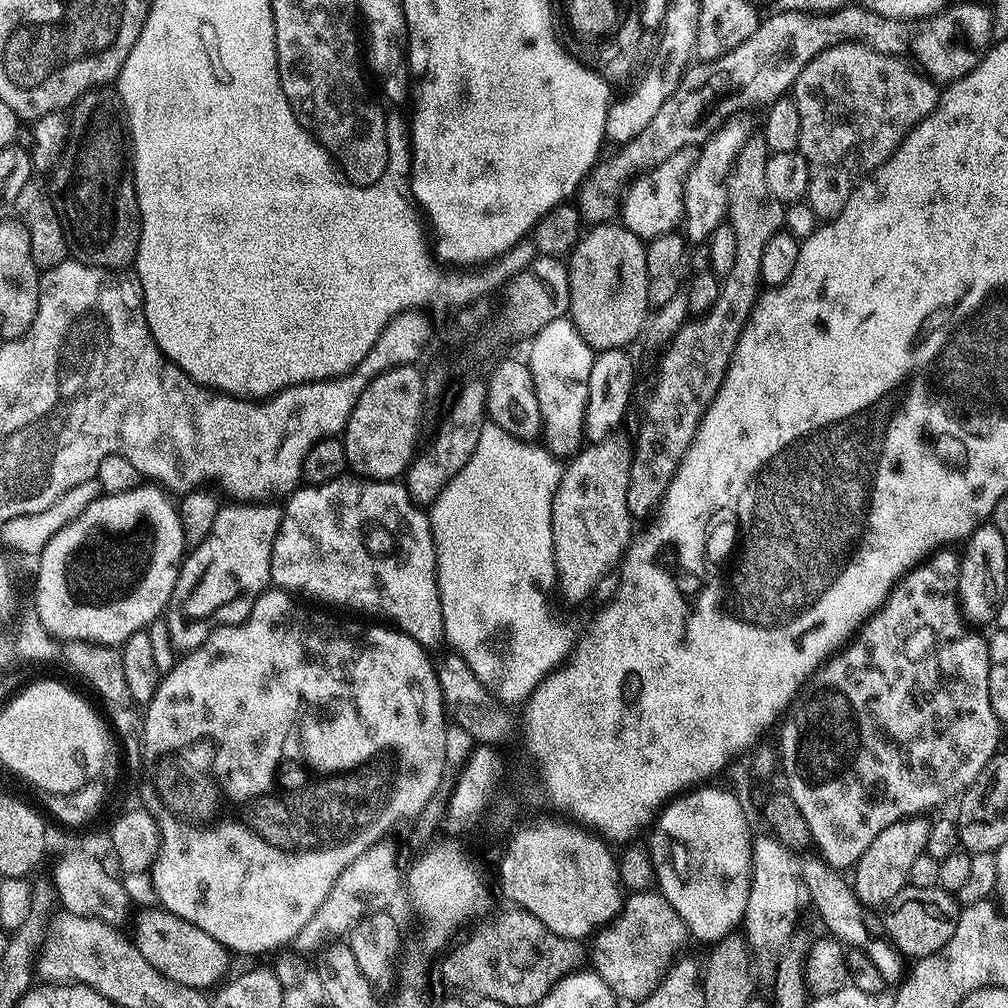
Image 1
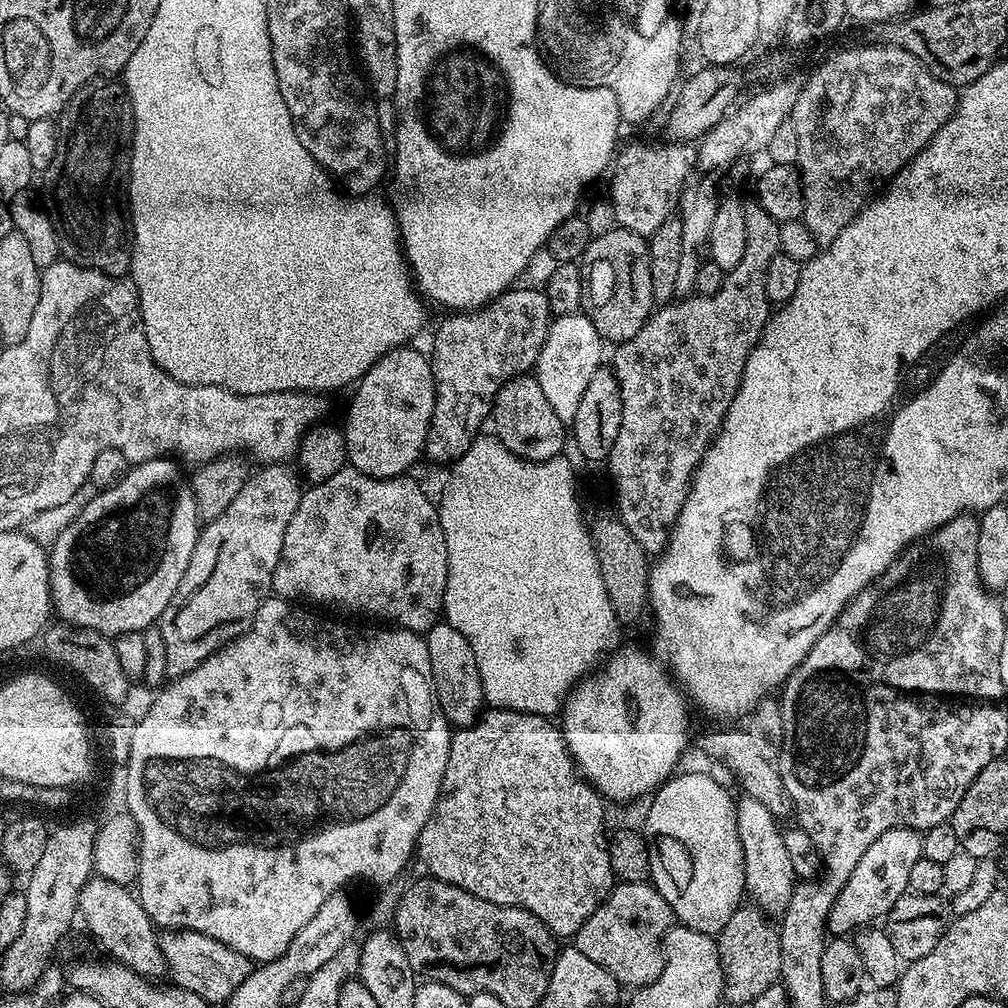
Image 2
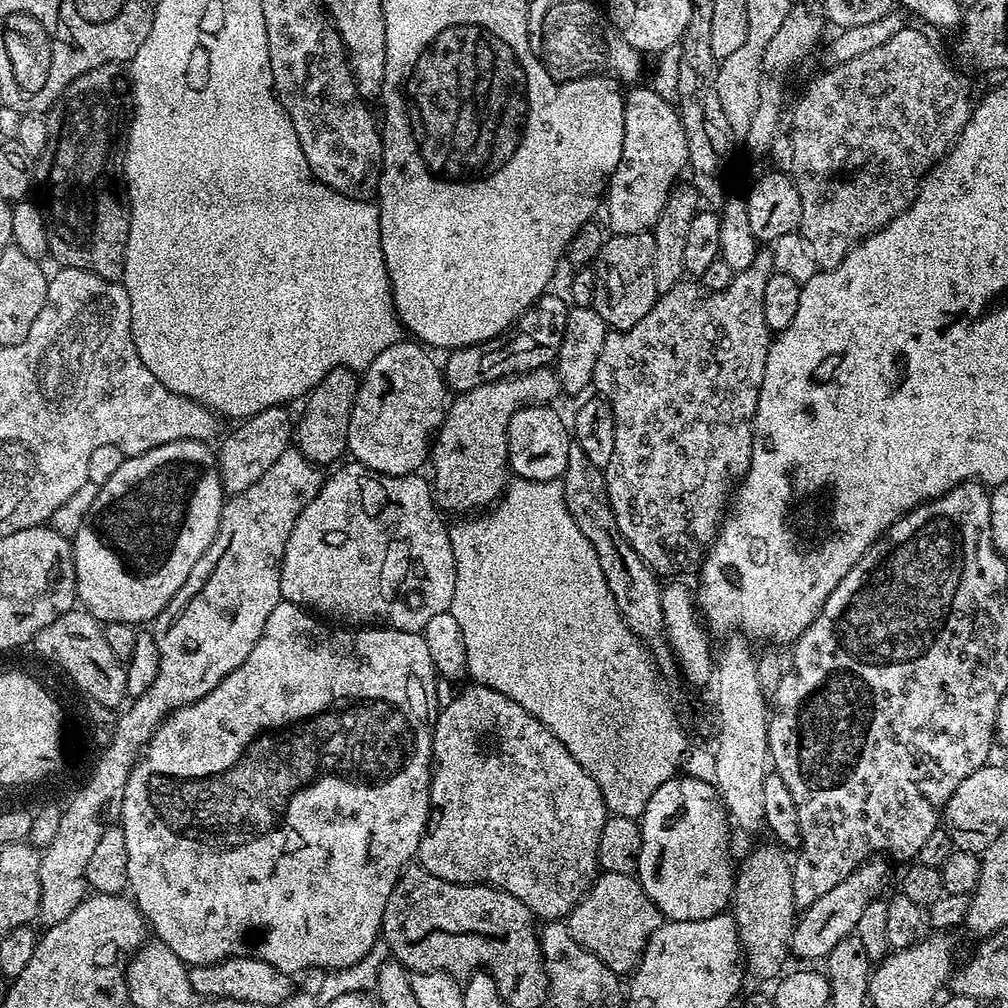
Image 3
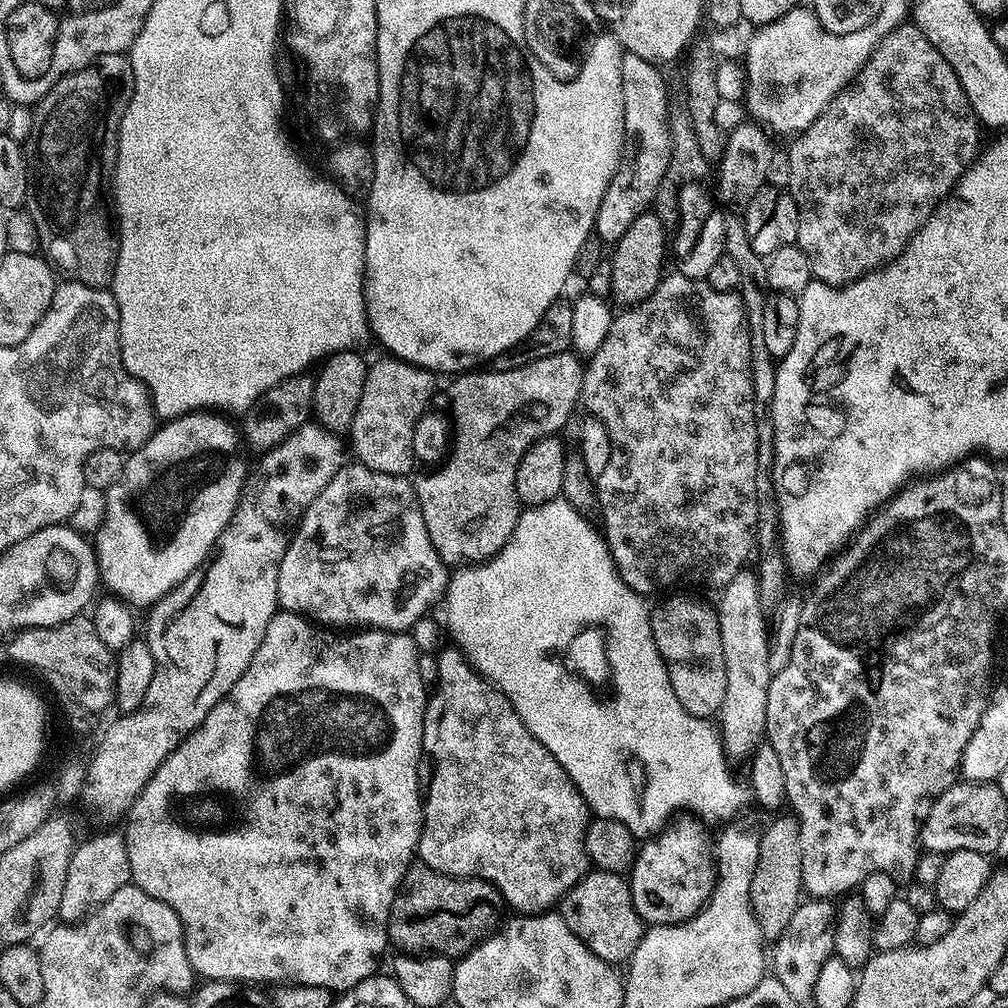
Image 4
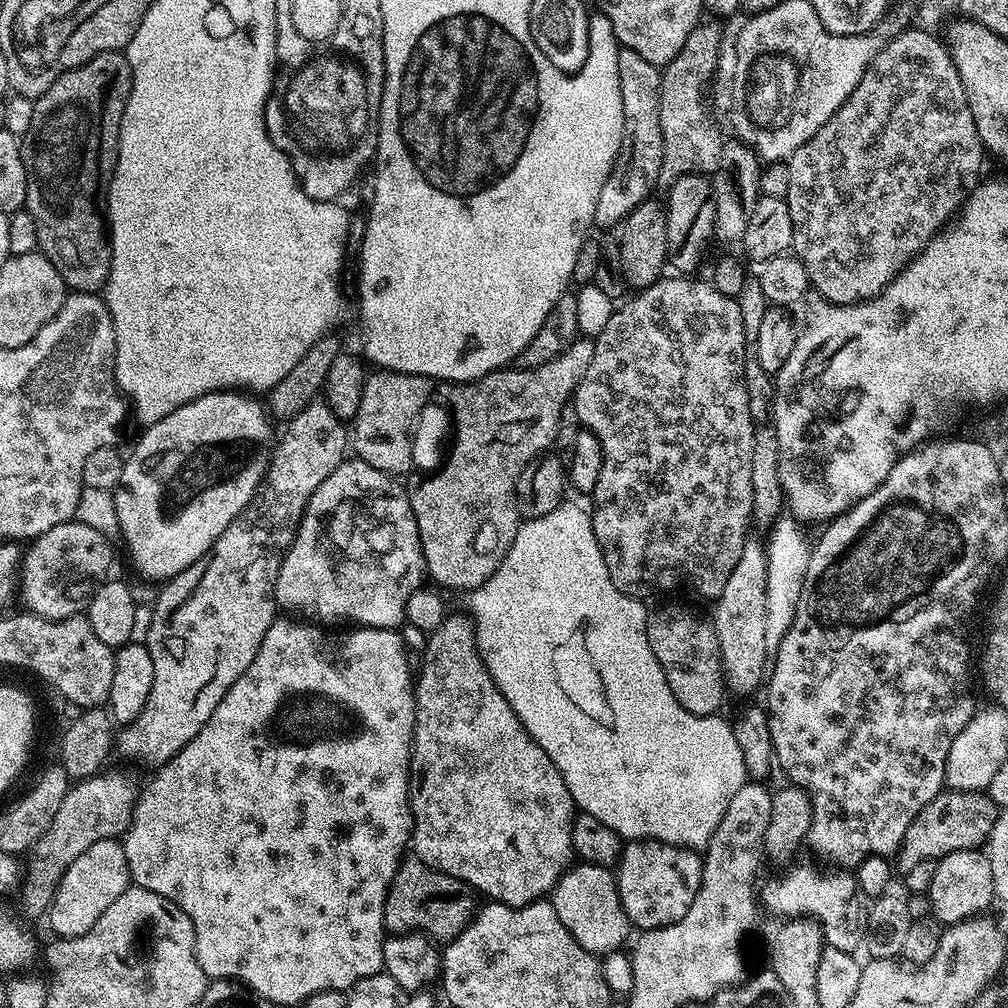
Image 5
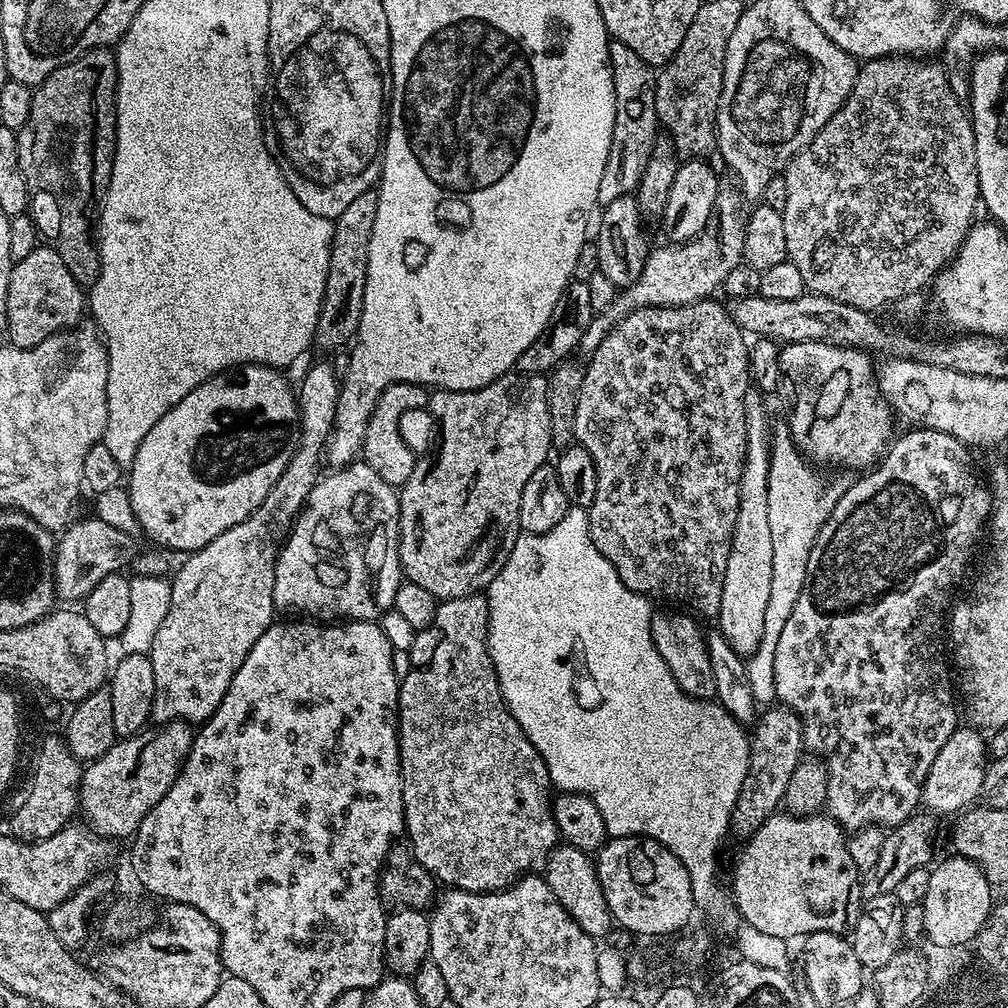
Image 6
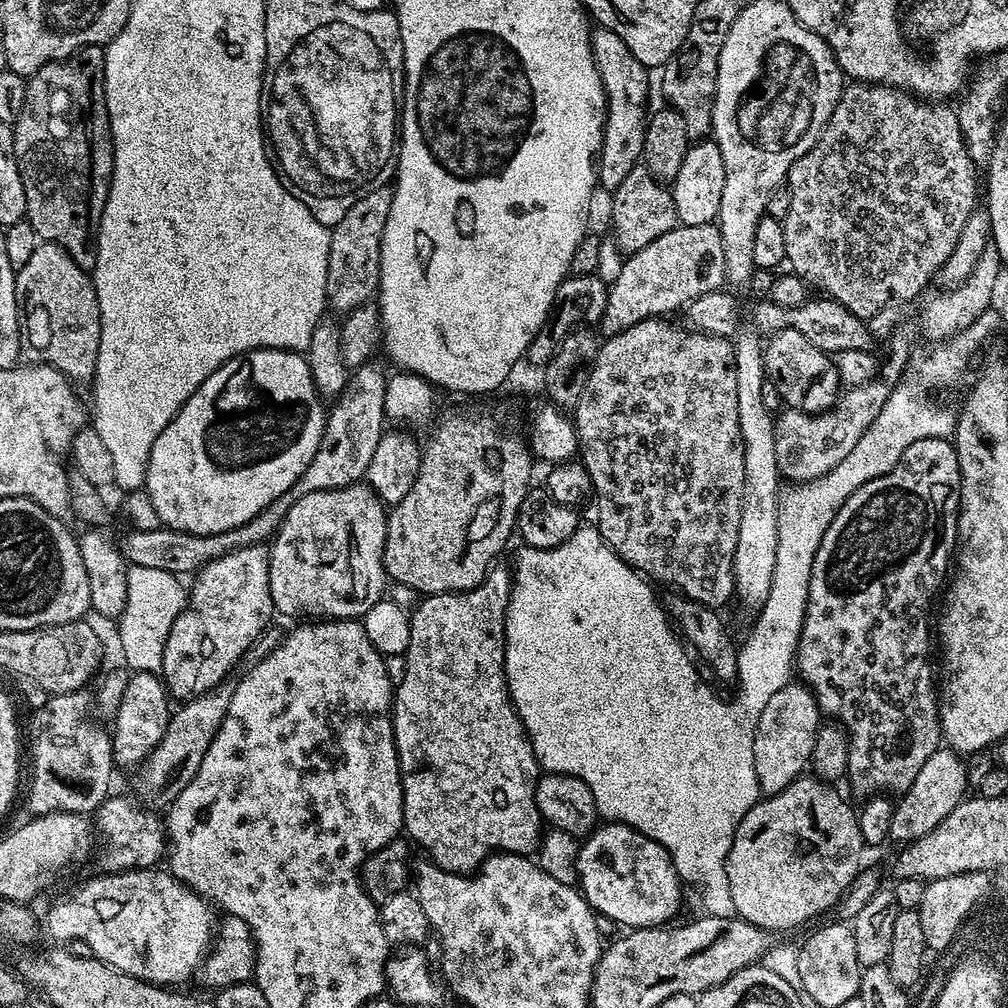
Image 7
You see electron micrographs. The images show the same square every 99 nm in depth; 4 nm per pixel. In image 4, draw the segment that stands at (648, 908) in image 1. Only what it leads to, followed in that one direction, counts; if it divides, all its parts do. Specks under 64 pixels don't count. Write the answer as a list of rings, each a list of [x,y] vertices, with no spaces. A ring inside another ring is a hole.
[[[589,871],[566,893],[558,911],[580,941],[598,954],[598,958],[613,966],[623,965],[631,958],[646,931],[644,919],[634,906],[632,885],[618,872]]]

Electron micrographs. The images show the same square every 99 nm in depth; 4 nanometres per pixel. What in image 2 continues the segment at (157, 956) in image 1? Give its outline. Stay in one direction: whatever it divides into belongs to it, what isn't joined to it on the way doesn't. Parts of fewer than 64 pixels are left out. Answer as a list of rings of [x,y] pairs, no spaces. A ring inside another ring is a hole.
[[[164,930],[159,933],[159,946],[165,956],[167,975],[173,976],[175,987],[185,988],[198,998],[206,998],[209,1006],[223,1005],[242,986],[253,970],[253,961],[238,954],[230,946],[218,942],[201,932],[187,930]]]

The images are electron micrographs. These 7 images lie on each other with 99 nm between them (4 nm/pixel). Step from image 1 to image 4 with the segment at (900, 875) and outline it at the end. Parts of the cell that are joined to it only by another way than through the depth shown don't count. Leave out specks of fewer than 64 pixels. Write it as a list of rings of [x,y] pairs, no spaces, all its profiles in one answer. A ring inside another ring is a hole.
[[[808,898],[794,910],[790,926],[770,948],[770,972],[775,980],[786,986],[786,994],[794,998],[797,1006],[813,1003],[818,974],[833,955],[836,947],[836,917],[838,908],[828,898]]]

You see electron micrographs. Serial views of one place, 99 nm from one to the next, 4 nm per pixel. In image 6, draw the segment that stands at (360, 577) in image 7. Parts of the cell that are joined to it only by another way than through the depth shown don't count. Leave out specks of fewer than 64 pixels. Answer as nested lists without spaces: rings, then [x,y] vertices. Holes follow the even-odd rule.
[[[353,462],[347,464],[345,468],[338,468],[329,471],[327,474],[321,475],[317,479],[316,485],[313,486],[312,492],[309,494],[308,499],[304,506],[304,511],[300,513],[296,518],[296,523],[292,526],[292,531],[289,532],[287,540],[283,541],[280,554],[276,557],[276,573],[274,574],[274,602],[276,603],[277,609],[281,613],[283,612],[297,612],[297,617],[300,618],[315,618],[320,622],[336,622],[343,618],[345,621],[351,622],[354,620],[370,620],[373,622],[379,621],[383,614],[396,604],[396,591],[400,588],[400,580],[402,581],[402,573],[400,570],[400,498],[397,489],[391,484],[382,482],[382,478],[378,478],[378,474],[374,474],[374,470],[370,470],[370,466],[363,462]]]

